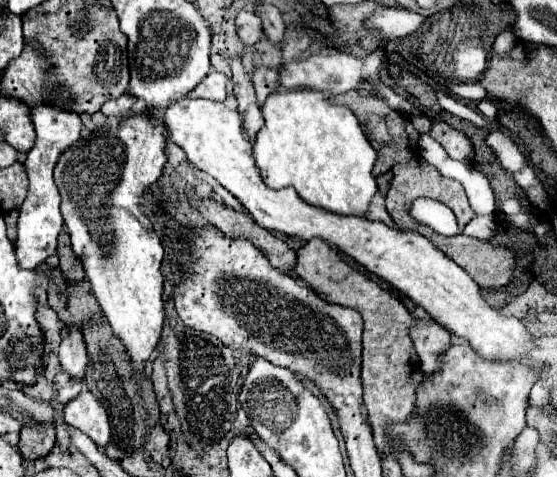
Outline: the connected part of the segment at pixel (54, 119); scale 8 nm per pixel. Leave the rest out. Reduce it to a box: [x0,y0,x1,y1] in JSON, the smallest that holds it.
[17,104,81,270]

